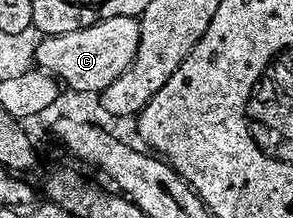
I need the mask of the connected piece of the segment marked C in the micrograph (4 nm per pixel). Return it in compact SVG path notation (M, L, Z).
M112 16L100 19L88 28L76 28L74 32L45 35L35 48L33 61L37 69L55 75L63 87L71 86L82 94L90 94L93 90L95 93L108 88L108 84L132 64L139 44L138 18Z

